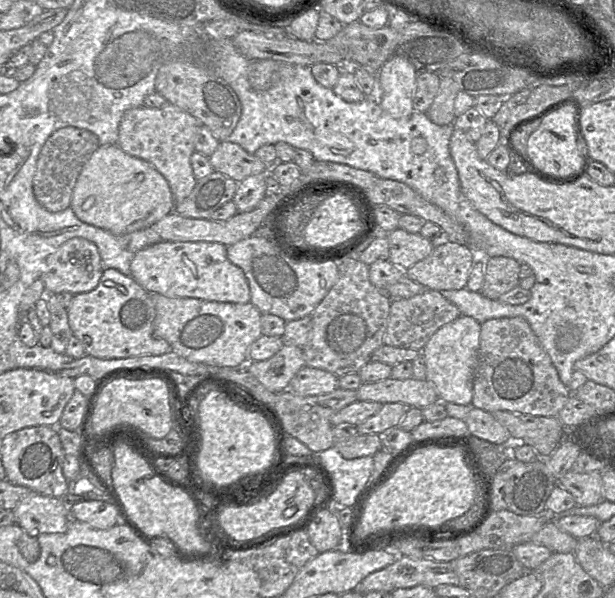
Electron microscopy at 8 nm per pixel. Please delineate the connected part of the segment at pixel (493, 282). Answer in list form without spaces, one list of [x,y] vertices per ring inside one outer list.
[[[510,257],[484,258],[484,281],[481,293],[488,299],[498,299],[504,293],[518,286],[520,263]]]

